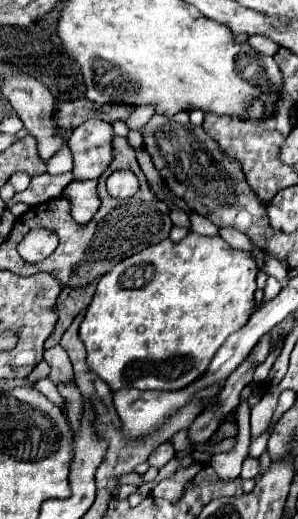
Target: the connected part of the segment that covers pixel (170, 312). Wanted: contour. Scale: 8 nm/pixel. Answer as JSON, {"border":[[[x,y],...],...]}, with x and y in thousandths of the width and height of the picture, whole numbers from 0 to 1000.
{"border":[[[631,447],[597,470],[557,459],[423,497],[336,536],[268,628],[268,651],[289,667],[302,709],[376,751],[450,744],[463,751],[584,755],[638,744],[698,713],[711,686],[758,651],[805,636],[832,620],[839,601],[852,601],[859,528],[866,513],[839,489],[779,482],[738,455],[671,455],[658,447]]]}

